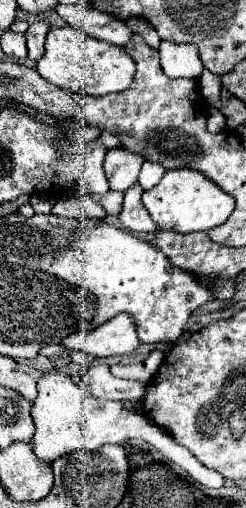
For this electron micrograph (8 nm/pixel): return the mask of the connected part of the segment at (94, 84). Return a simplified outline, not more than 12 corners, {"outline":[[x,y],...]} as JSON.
{"outline":[[71,25],[55,27],[41,77],[81,95],[131,85],[123,47]]}

